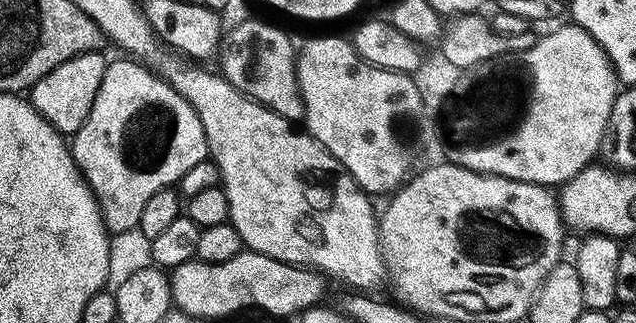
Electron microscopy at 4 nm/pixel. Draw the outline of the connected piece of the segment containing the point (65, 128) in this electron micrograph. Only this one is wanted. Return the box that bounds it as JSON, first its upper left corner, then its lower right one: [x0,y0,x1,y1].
[29,52,108,135]

